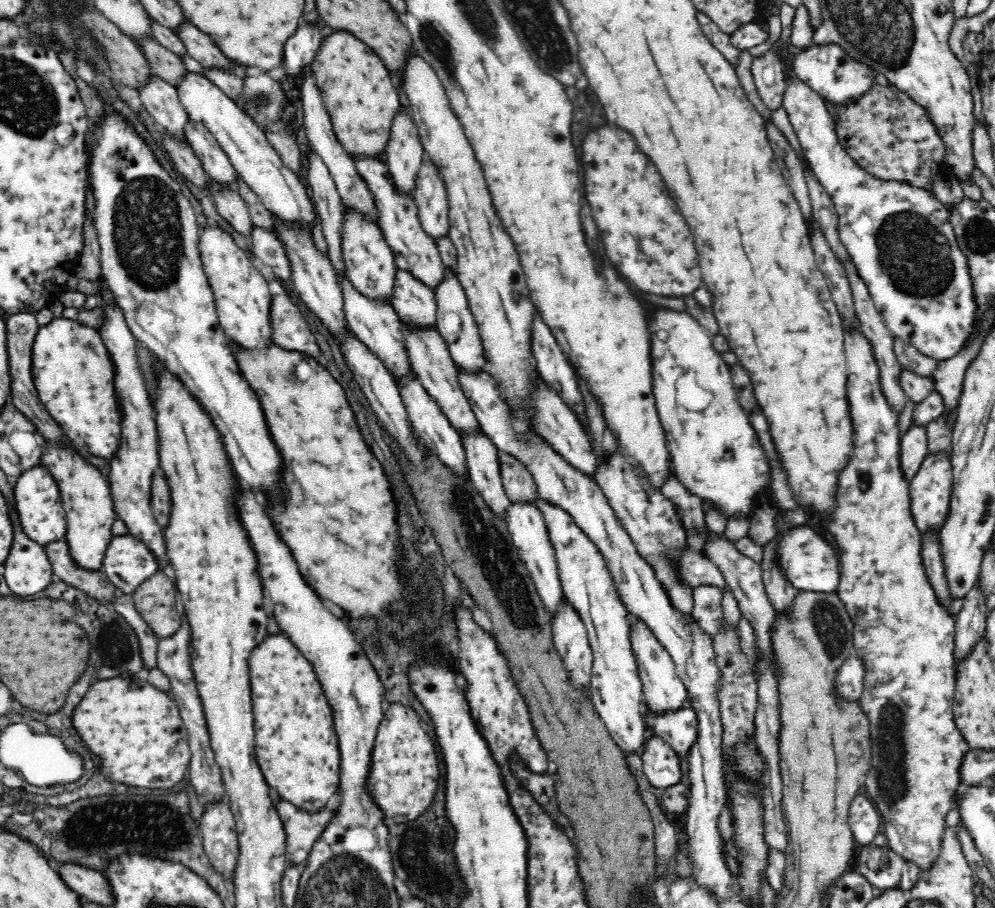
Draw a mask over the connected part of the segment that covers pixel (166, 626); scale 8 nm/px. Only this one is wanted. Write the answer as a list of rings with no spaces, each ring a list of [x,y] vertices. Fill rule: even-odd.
[[[158,571],[154,576],[144,581],[138,589],[131,594],[132,603],[141,617],[149,624],[149,627],[157,634],[158,639],[170,638],[180,630],[180,609],[175,600],[178,596],[175,581],[165,575],[164,571]]]

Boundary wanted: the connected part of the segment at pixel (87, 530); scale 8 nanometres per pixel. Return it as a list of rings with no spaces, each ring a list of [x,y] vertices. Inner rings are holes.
[[[48,441],[48,450],[40,464],[47,466],[59,483],[67,529],[65,540],[69,548],[69,555],[78,569],[89,572],[100,571],[104,564],[104,557],[108,545],[111,544],[114,533],[112,526],[117,519],[114,498],[108,478],[102,471],[92,466],[74,450],[60,448],[57,444]]]

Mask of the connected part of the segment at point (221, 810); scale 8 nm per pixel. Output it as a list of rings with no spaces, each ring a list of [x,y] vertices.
[[[229,803],[206,804],[202,818],[199,832],[203,849],[217,872],[226,881],[234,883],[240,856],[240,841]]]

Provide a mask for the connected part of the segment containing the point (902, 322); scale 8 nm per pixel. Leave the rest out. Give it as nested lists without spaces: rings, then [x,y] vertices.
[[[794,49],[782,50],[782,61],[788,72],[782,107],[789,116],[808,164],[836,207],[839,234],[848,256],[866,282],[874,304],[884,316],[893,336],[914,346],[921,354],[943,361],[959,354],[972,338],[979,302],[976,301],[975,280],[968,257],[959,248],[951,224],[951,214],[938,199],[905,182],[880,180],[860,168],[840,144],[835,122],[822,96],[791,72]]]

